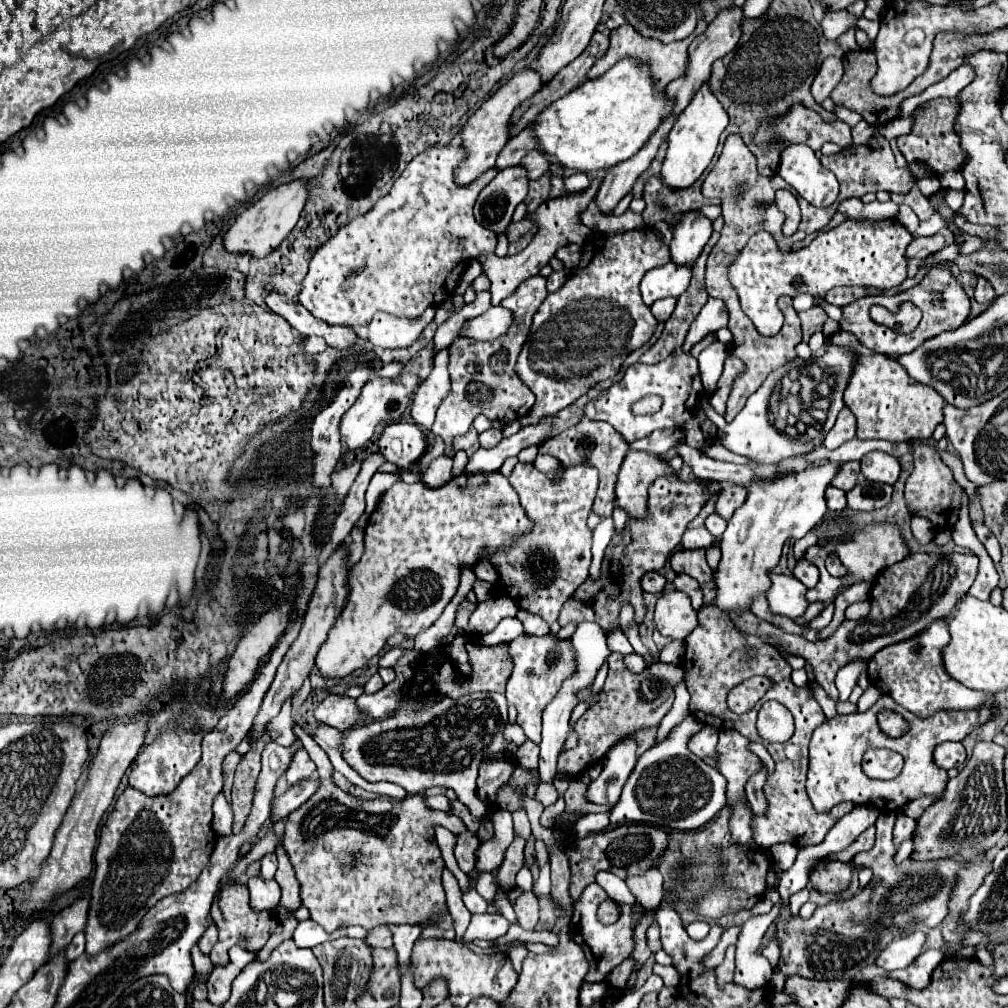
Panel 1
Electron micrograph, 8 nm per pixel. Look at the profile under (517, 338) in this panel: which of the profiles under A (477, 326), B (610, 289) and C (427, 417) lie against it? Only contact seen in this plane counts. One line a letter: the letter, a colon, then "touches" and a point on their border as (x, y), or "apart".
A: touches (499, 336)
B: touches (518, 357)
C: touches (448, 391)

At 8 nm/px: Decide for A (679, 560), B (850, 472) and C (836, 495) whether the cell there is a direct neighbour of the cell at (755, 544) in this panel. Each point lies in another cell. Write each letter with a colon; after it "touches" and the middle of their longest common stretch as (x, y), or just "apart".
A: touches (713, 585)
B: touches (836, 475)
C: touches (824, 496)

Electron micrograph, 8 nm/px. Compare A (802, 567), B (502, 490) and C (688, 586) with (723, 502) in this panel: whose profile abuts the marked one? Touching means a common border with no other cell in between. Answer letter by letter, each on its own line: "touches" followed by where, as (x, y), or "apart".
A: apart
B: apart
C: apart

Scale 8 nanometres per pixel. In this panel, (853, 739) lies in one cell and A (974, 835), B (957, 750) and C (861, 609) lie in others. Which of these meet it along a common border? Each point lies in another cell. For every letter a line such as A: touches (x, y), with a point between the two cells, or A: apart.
A: touches (944, 789)
B: touches (934, 749)
C: apart

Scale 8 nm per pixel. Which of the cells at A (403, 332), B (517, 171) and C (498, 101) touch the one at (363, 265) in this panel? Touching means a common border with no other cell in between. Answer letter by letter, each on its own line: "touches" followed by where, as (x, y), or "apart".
A: touches (399, 316)
B: touches (474, 205)
C: touches (462, 163)

